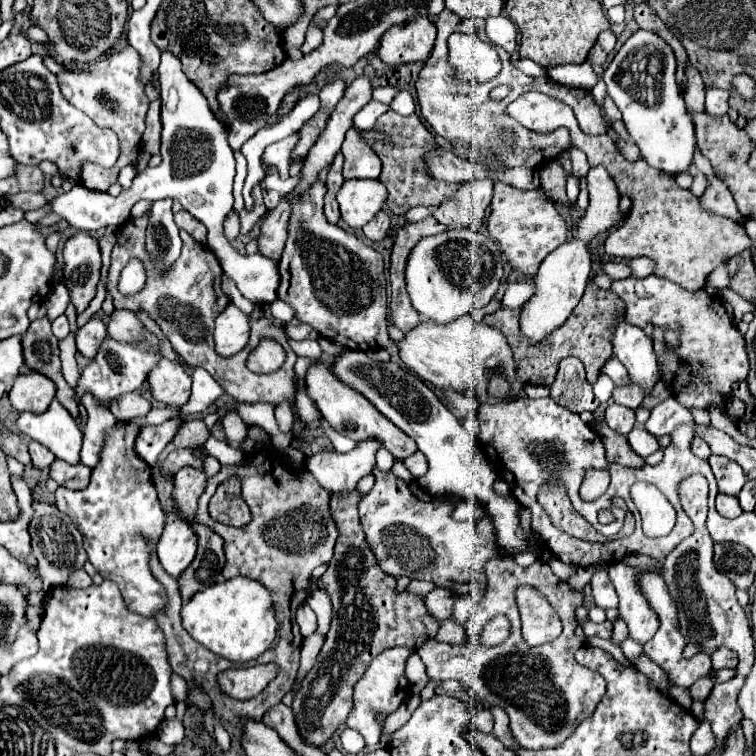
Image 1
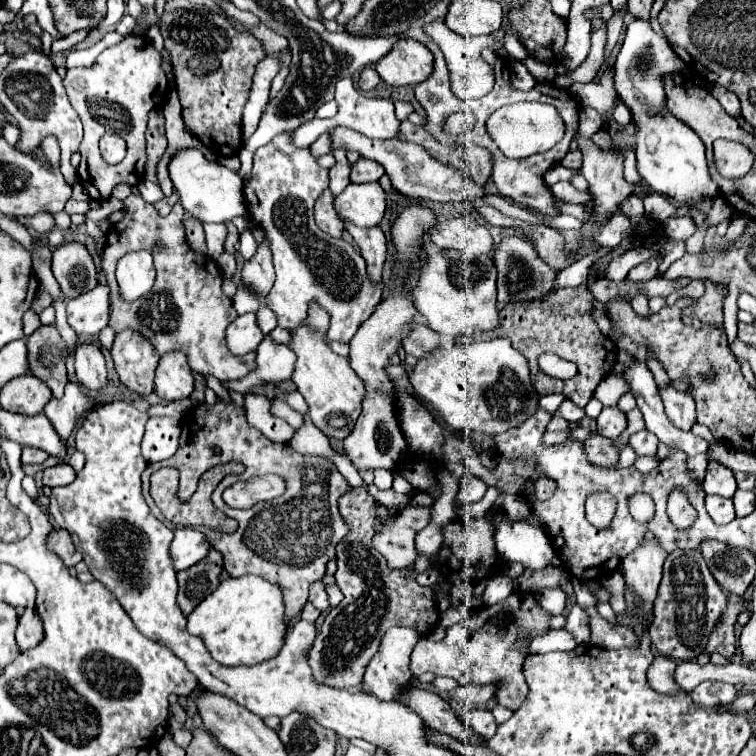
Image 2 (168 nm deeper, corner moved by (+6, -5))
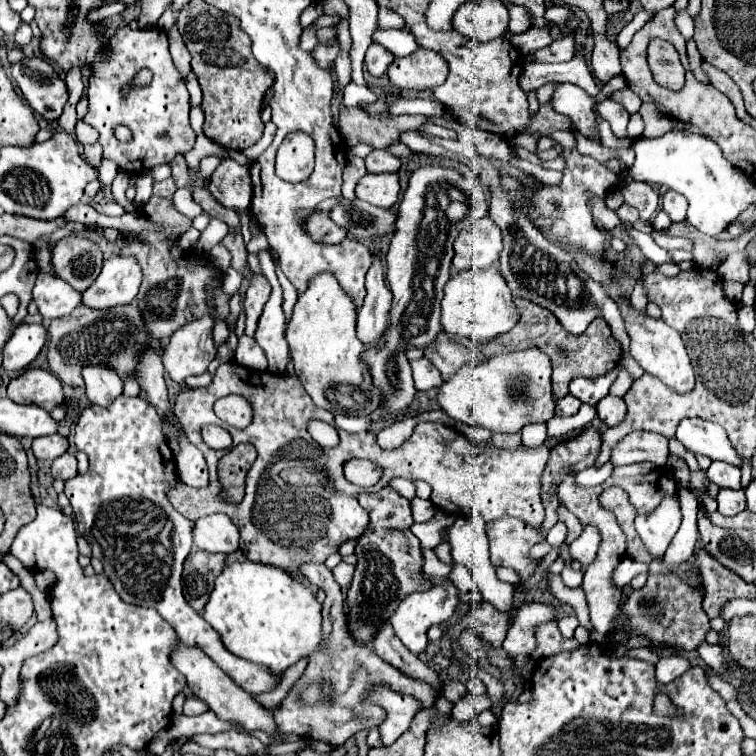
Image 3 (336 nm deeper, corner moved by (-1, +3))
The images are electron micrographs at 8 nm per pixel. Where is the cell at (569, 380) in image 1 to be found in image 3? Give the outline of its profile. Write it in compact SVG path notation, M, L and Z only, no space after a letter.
M563 397L563 399L557 399L555 403L557 403L555 415L559 415L559 417L575 415L579 411L579 407L581 407L581 401L575 399L575 397Z

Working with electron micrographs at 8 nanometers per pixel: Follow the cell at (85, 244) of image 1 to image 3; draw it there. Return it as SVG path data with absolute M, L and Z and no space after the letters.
M71 235L55 243L51 261L57 277L67 281L73 289L85 291L99 275L103 255L99 245L91 239Z

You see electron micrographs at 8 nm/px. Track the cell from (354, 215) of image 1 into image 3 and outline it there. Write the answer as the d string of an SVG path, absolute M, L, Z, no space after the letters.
M381 173L381 175L365 175L359 179L355 187L355 195L361 201L367 201L375 207L389 209L399 195L399 177L397 173Z

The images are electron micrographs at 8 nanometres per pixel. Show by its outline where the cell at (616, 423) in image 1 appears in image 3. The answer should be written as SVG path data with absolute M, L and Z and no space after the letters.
M607 395L597 403L597 417L607 425L607 427L615 427L623 421L623 417L627 415L625 409L625 401L621 397L613 397Z

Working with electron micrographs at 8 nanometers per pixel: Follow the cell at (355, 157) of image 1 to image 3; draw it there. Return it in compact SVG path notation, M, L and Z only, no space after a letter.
M371 151L365 157L365 167L367 173L393 173L401 167L401 161L389 151Z

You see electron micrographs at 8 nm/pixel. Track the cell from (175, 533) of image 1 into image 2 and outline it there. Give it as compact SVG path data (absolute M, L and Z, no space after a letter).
M190 527L190 529L174 531L172 557L176 561L176 571L188 569L188 567L200 563L208 555L210 549L212 549L212 543L198 529Z

